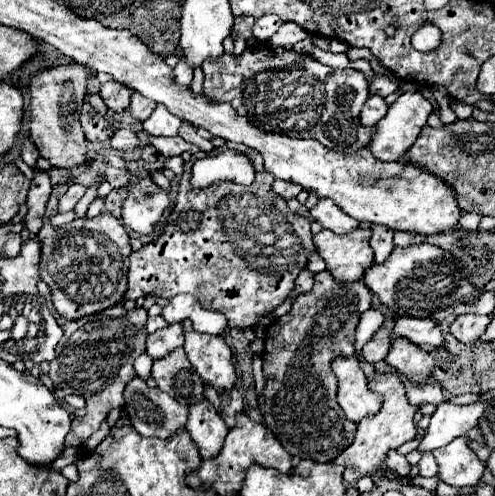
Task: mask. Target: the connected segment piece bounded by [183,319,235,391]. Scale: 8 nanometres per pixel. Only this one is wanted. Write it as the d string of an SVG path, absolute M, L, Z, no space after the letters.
M185 319L185 353L191 365L201 375L203 383L211 383L217 391L229 389L235 383L233 353L223 335L207 335L193 331L191 321Z

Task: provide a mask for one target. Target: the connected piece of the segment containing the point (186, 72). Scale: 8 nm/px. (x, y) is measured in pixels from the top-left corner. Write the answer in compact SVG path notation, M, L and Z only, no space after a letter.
M177 51L177 65L173 67L173 73L175 73L175 79L177 79L177 85L179 87L189 87L191 81L193 81L193 69L185 63L185 55L181 55L181 51Z

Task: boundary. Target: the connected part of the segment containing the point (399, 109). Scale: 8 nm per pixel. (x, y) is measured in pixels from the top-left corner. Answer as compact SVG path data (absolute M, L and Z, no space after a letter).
M407 91L403 93L387 111L387 115L377 123L377 131L371 139L369 149L373 151L373 155L377 155L377 159L389 161L389 159L401 159L403 153L411 147L411 143L415 143L421 127L427 123L429 113L433 111L431 101L425 99L425 95L421 91Z

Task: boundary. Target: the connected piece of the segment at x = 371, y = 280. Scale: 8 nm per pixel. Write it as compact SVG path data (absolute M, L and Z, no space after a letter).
M431 243L395 247L385 263L365 271L363 281L395 315L409 317L431 317L437 309L453 307L459 301L469 301L477 295L477 287L471 283L465 261Z

